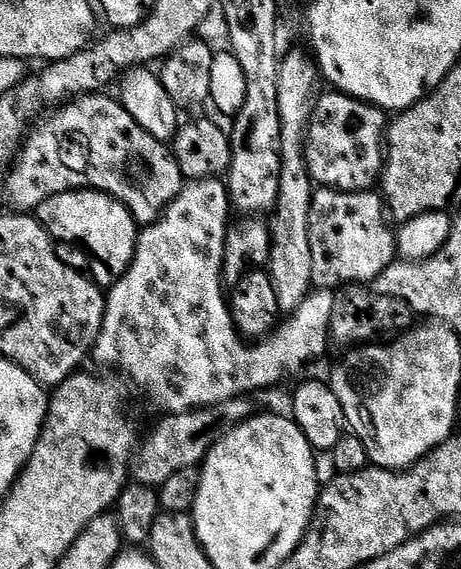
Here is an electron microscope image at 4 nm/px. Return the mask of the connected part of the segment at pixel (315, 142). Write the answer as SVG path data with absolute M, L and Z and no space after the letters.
M329 93L333 94L323 95L317 106L315 102L307 119L303 135L306 171L314 183L331 190L368 191L383 166L386 111L359 98L352 98L350 94Z

